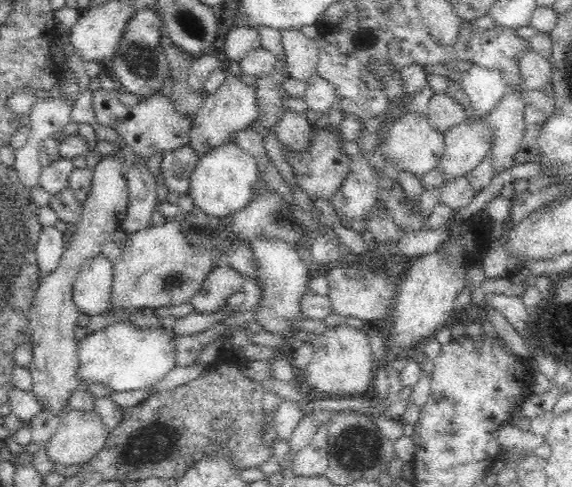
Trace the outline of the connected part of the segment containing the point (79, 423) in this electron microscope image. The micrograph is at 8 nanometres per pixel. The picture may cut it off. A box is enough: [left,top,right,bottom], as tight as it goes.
[45,411,110,468]

